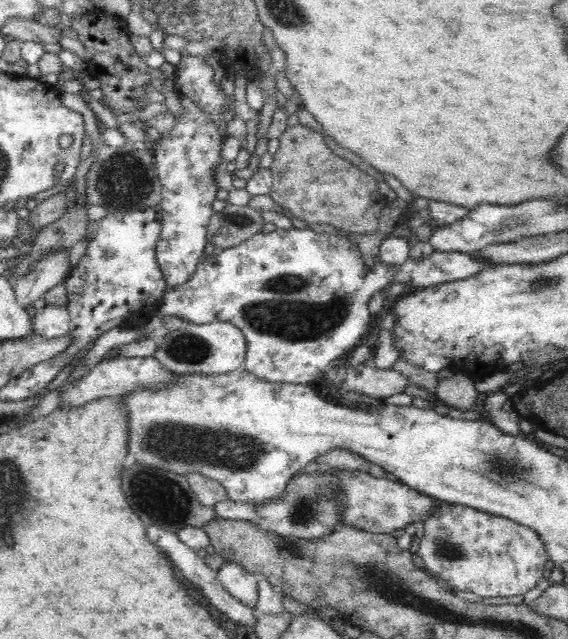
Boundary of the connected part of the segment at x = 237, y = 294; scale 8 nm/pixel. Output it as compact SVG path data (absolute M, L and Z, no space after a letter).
M276 228L271 233L263 235L263 233L257 233L249 237L243 243L225 248L222 253L219 255L211 254L207 256L204 260L201 259L200 263L197 265L195 274L181 285L175 285L175 287L167 287L165 293L161 296L161 299L155 303L155 309L153 309L153 316L175 316L178 318L183 318L187 323L191 325L205 325L210 324L214 321L227 322L231 325L235 325L246 338L247 341L247 353L246 360L244 361L243 369L249 370L255 377L258 377L260 380L268 382L279 382L283 384L311 384L315 381L315 377L321 377L326 370L326 367L329 364L339 363L345 358L351 351L360 345L365 338L372 332L370 328L369 321L371 321L371 312L367 307L367 303L375 293L375 291L382 291L383 287L389 283L389 281L400 281L401 283L406 283L407 286L415 285L415 287L431 287L439 284L466 280L469 277L475 277L483 271L489 271L489 269L495 269L495 267L501 267L501 265L507 264L493 264L487 262L477 256L477 253L459 253L459 252L435 252L431 257L419 263L414 263L407 261L401 269L390 269L390 267L384 267L381 265L381 262L375 269L368 271L366 269L365 263L361 258L360 251L357 250L357 246L353 244L346 237L338 237L330 233L315 233L310 229L299 231L295 228L285 230Z

